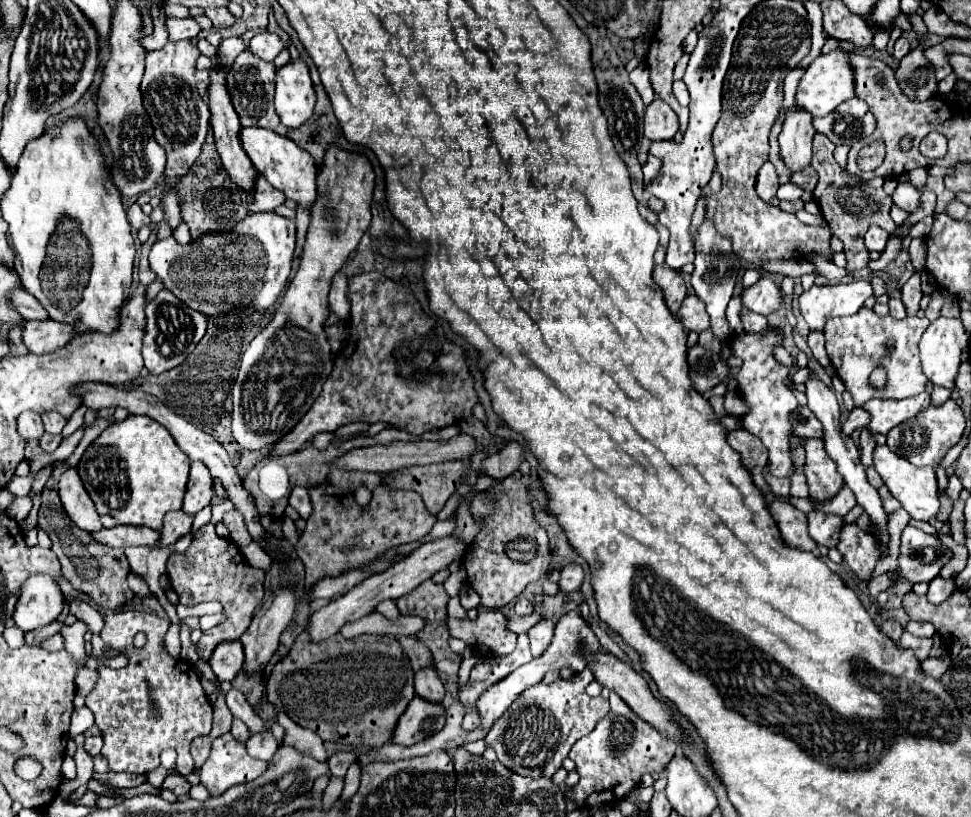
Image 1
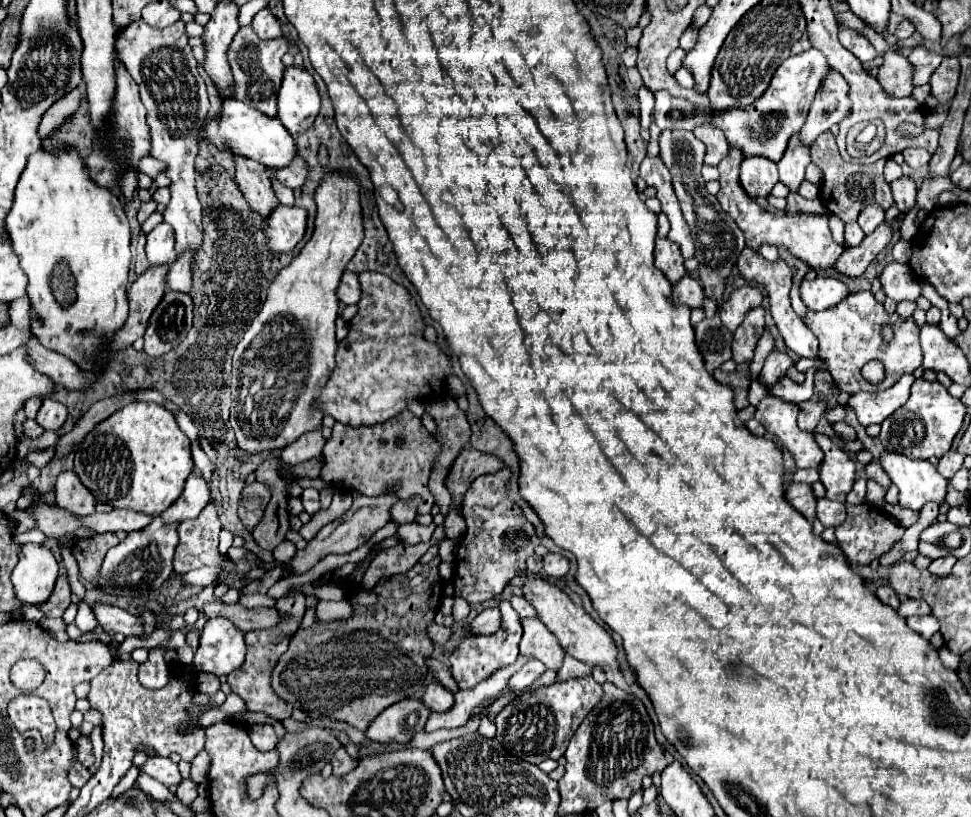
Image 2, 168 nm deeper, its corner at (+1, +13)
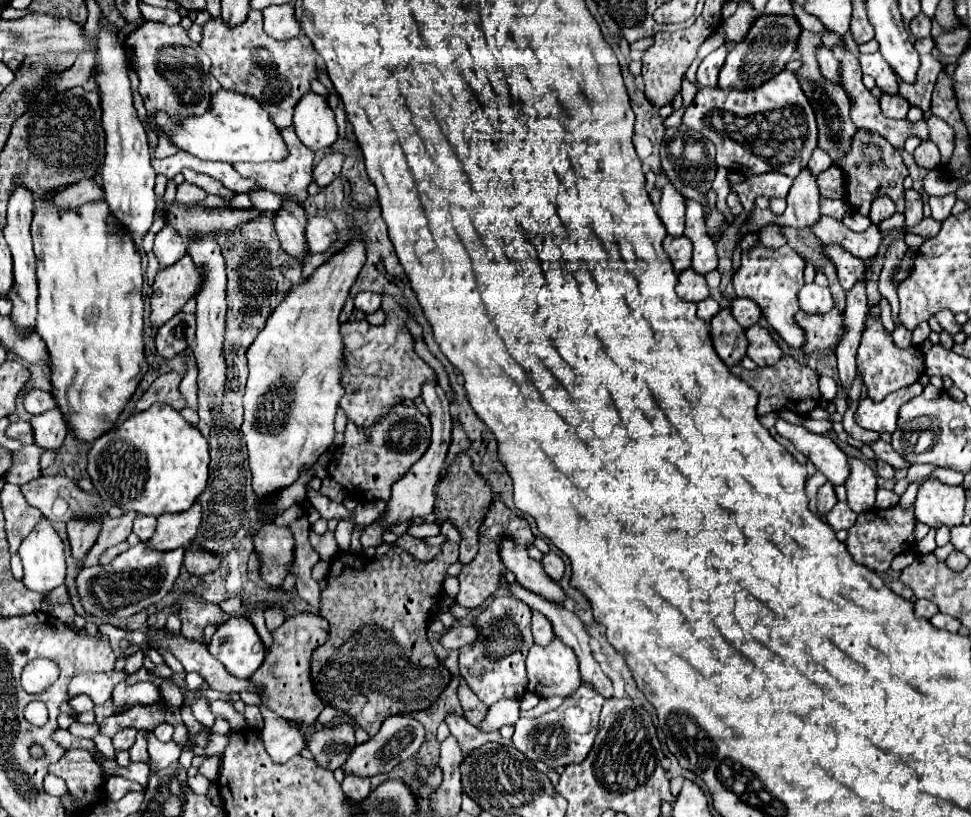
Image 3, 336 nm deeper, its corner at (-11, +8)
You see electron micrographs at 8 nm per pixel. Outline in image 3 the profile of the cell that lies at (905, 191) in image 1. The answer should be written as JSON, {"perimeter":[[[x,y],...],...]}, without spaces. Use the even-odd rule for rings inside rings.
{"perimeter":[[[914,189],[906,191],[906,209],[904,209],[904,227],[910,229],[922,221],[922,199]]]}

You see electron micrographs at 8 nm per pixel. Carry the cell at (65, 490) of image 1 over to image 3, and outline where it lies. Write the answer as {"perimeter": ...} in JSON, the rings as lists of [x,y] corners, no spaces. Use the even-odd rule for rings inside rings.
{"perimeter":[[[70,521],[68,525],[68,539],[70,539],[70,547],[72,547],[72,557],[76,561],[76,567],[82,569],[84,565],[84,557],[88,555],[88,551],[92,549],[92,545],[98,539],[100,527],[102,523],[98,521]]]}

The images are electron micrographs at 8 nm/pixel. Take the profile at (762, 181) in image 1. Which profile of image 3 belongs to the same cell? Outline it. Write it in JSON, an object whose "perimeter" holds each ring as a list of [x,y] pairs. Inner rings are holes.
{"perimeter":[[[764,173],[764,175],[754,175],[746,179],[744,183],[730,183],[730,189],[736,191],[740,197],[740,203],[746,211],[754,209],[754,199],[764,195],[768,199],[772,197],[786,197],[792,187],[792,179],[778,175],[778,173]]]}

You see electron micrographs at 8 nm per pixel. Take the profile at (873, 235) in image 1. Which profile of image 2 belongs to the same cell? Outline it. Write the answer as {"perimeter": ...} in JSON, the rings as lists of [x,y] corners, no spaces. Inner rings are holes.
{"perimeter":[[[876,204],[866,206],[858,216],[858,224],[864,230],[864,234],[872,234],[872,230],[876,230],[882,222],[884,222],[884,210]]]}

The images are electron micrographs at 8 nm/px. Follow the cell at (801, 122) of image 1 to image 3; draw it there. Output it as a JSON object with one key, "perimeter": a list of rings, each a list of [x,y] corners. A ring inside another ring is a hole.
{"perimeter":[[[804,169],[794,179],[794,185],[786,197],[788,207],[786,207],[784,215],[776,217],[774,213],[770,213],[770,223],[798,227],[798,229],[802,229],[802,227],[810,229],[820,219],[818,199],[820,199],[820,191],[818,191],[816,179],[812,179],[808,169]]]}

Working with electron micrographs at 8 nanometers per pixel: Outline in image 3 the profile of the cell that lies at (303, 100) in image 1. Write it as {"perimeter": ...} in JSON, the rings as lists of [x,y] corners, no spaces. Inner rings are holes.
{"perimeter":[[[306,93],[294,109],[294,129],[302,145],[312,151],[330,149],[332,143],[338,139],[338,127],[334,121],[334,111],[328,107],[328,101],[316,93]]]}

